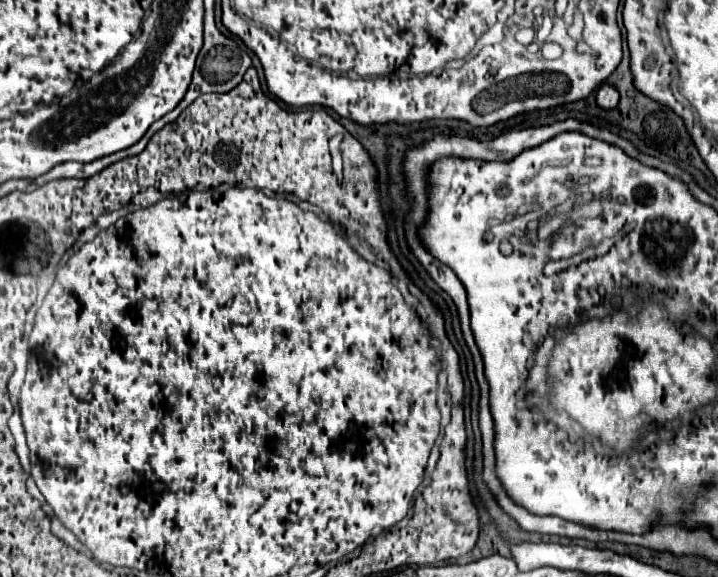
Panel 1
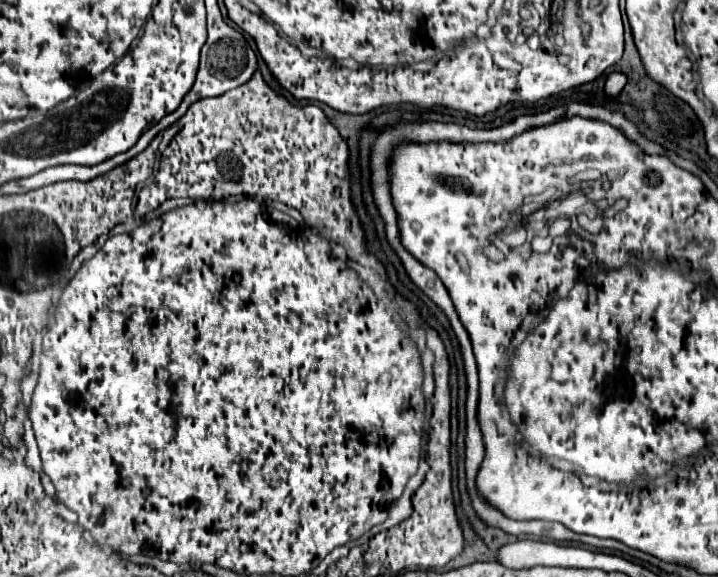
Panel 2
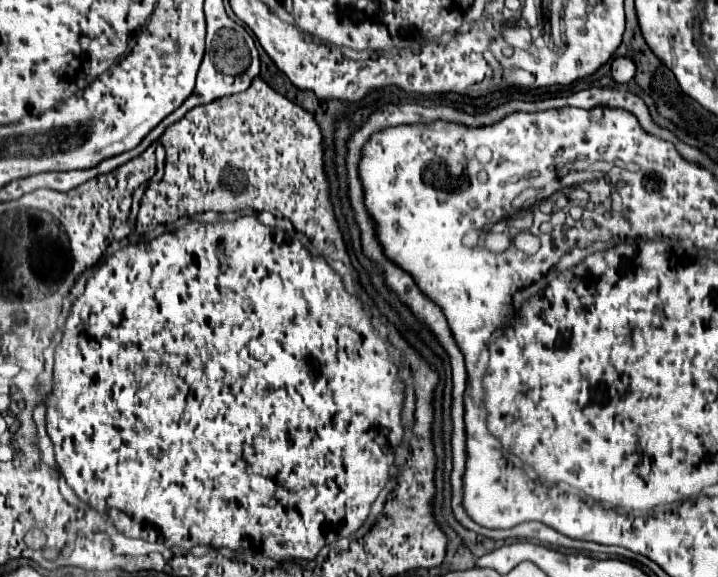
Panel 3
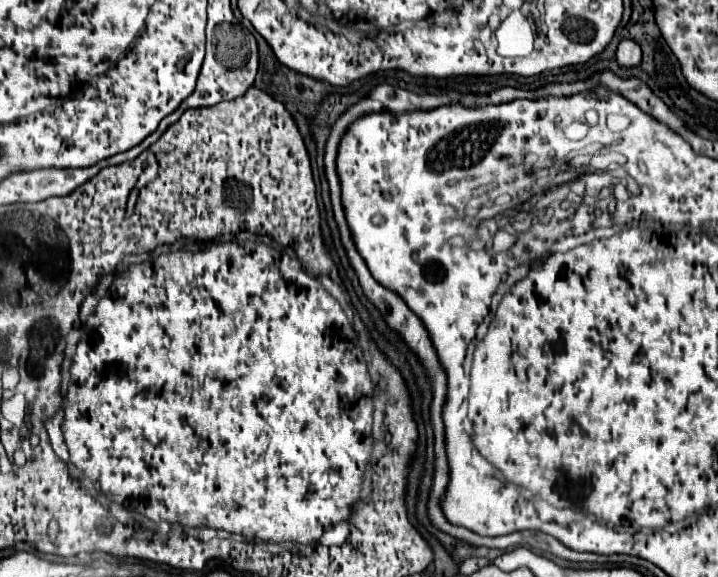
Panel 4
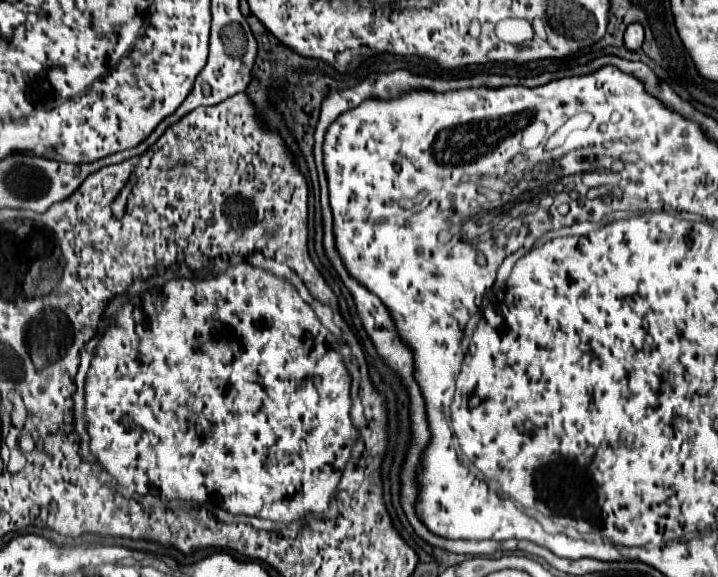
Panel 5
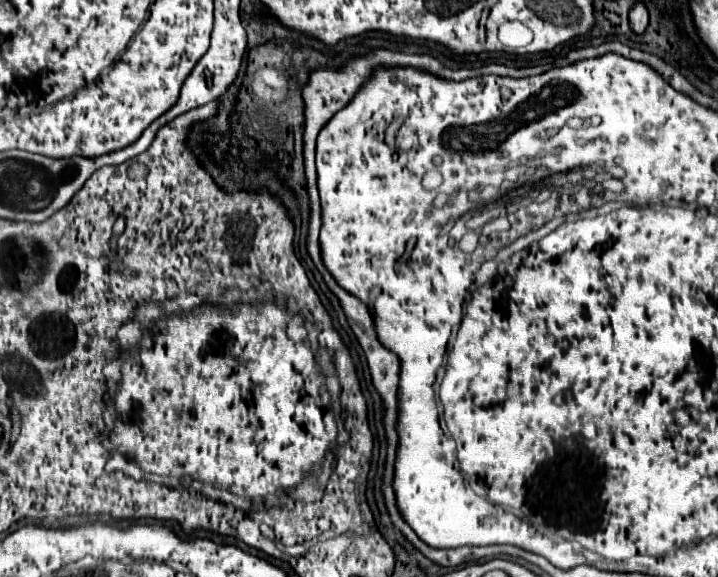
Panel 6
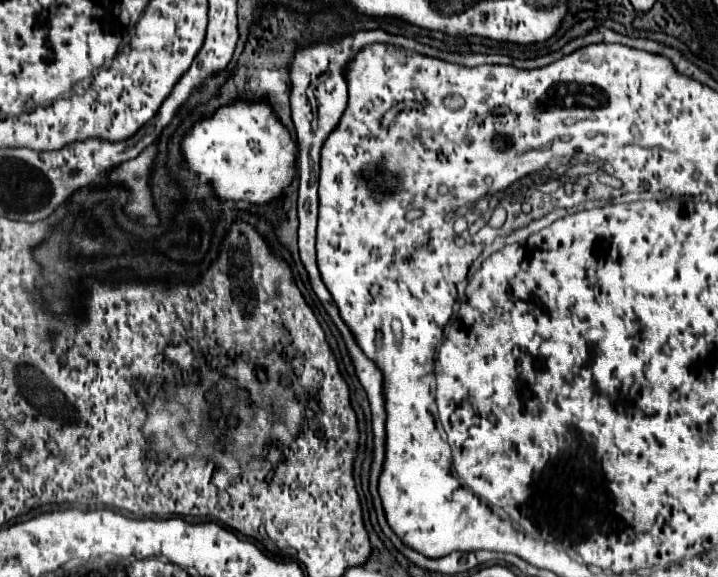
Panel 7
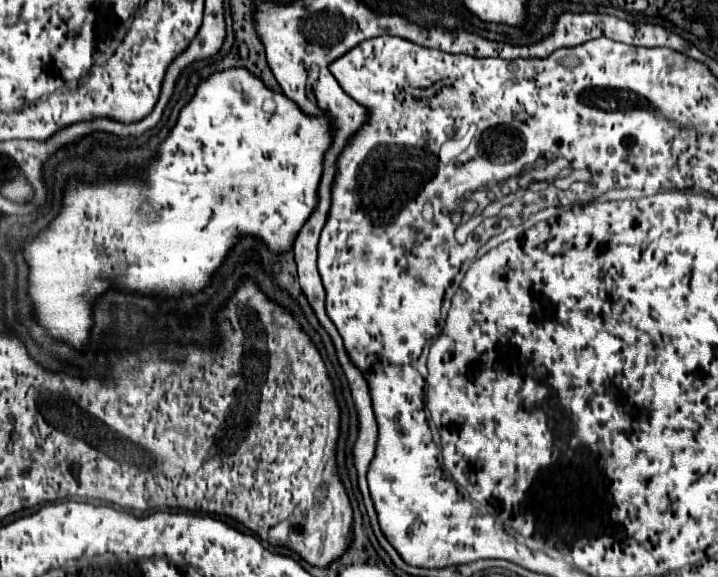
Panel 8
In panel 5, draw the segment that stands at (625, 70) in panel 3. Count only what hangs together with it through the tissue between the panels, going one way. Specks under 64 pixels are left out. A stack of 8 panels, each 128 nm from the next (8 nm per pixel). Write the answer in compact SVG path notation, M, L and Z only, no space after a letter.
M636 22L636 24L630 24L624 32L624 46L630 50L630 52L636 52L640 50L642 46L642 40L644 40L644 30L642 26Z

